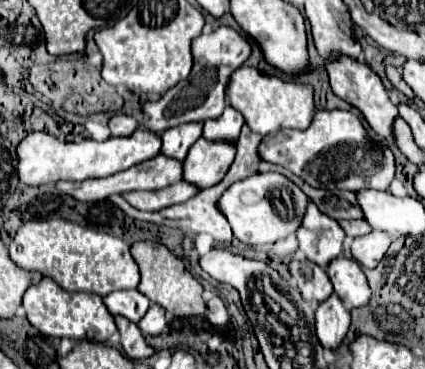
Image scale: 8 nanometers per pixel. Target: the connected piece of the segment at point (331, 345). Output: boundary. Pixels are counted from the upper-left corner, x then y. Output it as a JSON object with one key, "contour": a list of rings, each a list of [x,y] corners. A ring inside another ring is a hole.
{"contour":[[[336,295],[328,297],[316,309],[316,335],[326,349],[336,349],[350,327],[350,313]]]}

